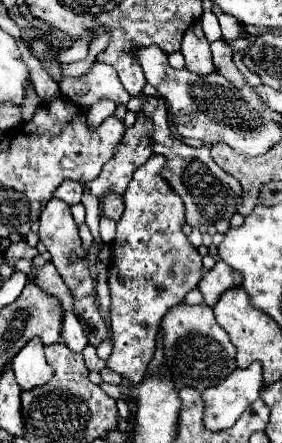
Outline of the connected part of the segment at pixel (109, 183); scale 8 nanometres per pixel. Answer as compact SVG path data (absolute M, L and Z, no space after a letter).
M139 116L135 126L123 134L121 144L115 148L113 158L103 166L99 178L85 184L85 192L97 198L105 198L111 192L123 194L133 172L151 156L151 144L147 142L147 138L151 138L151 126L149 118Z

